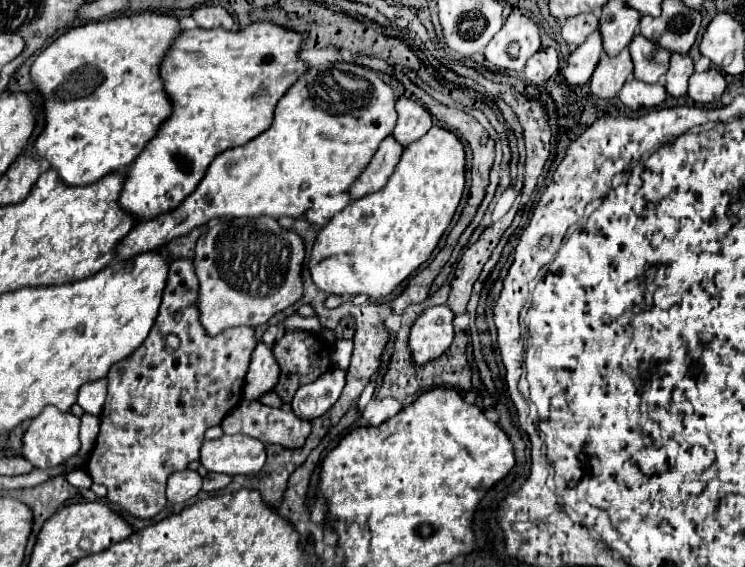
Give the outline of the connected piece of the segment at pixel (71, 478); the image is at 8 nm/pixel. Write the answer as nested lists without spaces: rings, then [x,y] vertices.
[[[73,469],[67,473],[67,481],[77,487],[77,489],[89,489],[91,487],[91,477],[87,475],[85,469]]]

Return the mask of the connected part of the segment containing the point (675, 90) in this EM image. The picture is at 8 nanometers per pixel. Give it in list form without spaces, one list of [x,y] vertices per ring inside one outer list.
[[[671,55],[669,71],[665,75],[665,89],[671,97],[687,93],[687,79],[693,75],[693,61],[689,55]]]

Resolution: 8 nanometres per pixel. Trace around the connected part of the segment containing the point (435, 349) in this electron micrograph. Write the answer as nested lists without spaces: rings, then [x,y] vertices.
[[[447,305],[425,309],[411,325],[409,349],[413,351],[413,365],[425,365],[441,357],[453,341],[453,313]]]

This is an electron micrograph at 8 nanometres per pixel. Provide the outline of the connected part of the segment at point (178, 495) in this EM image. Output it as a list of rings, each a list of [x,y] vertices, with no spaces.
[[[185,469],[169,475],[167,479],[167,499],[171,503],[183,503],[195,497],[201,489],[201,475],[197,471]]]

